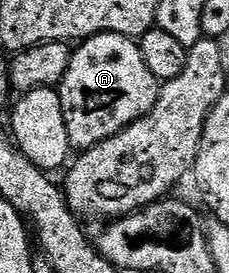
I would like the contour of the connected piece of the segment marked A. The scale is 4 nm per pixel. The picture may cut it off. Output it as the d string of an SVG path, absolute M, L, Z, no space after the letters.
M93 34L79 46L82 47L70 55L68 72L64 72L64 80L57 91L64 112L64 124L68 128L68 140L75 151L81 152L90 150L97 142L116 136L143 118L158 102L160 83L156 76L152 76L148 64L144 64L144 56L140 56L140 48L135 39L125 38L122 34Z

